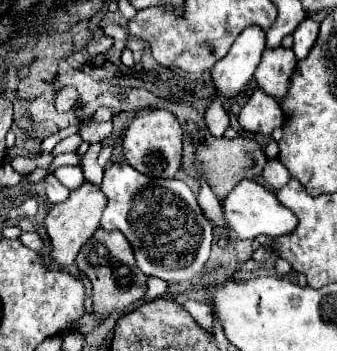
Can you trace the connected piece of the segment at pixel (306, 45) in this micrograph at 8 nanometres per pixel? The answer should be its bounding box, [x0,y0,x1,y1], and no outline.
[292,18,320,60]

